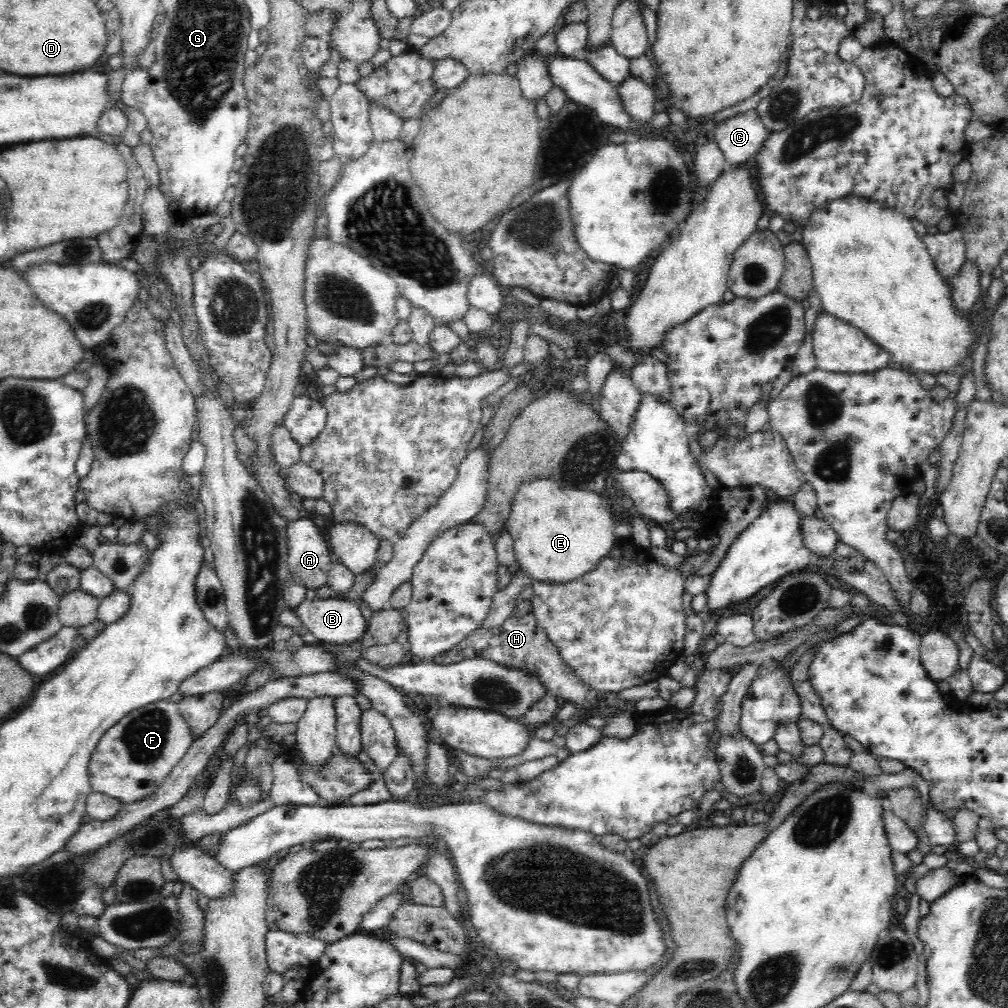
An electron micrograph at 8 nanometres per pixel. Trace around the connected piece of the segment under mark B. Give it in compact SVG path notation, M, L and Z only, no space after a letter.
M315 598L301 602L293 611L293 620L298 617L322 644L349 645L367 632L358 601Z

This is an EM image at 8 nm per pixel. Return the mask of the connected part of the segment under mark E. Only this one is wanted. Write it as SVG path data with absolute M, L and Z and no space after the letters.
M535 479L518 486L506 527L513 538L516 560L529 578L535 582L564 584L591 572L609 554L617 540L614 536L615 522L608 501L602 495L566 484L560 486L550 479Z

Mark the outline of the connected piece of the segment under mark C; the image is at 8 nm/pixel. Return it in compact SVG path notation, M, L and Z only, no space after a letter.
M755 109L730 116L714 128L714 142L725 160L740 165L763 147L769 132Z

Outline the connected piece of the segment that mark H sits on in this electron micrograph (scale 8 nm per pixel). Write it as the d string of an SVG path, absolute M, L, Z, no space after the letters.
M532 586L525 588L521 595L517 598L516 608L512 615L504 620L500 626L496 628L474 629L472 634L461 640L456 646L448 649L434 658L426 659L432 663L440 663L440 665L456 664L462 659L492 659L494 663L498 663L500 667L506 669L524 670L547 688L547 692L554 697L562 698L567 702L574 702L579 709L594 709L598 707L598 702L602 700L600 695L596 695L594 691L590 691L586 685L582 685L574 671L570 671L570 667L565 665L562 658L558 654L558 649L550 642L546 631L537 623L533 614L531 598L533 597Z

